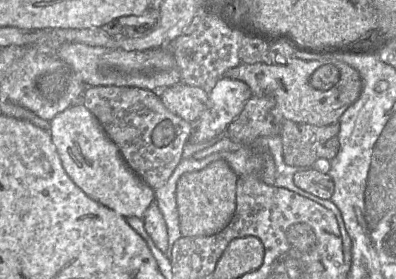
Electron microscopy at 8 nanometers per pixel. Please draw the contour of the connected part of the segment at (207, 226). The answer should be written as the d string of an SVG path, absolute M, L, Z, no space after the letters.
M219 159L203 169L183 174L176 185L176 204L182 237L210 236L225 228L236 209L238 176L228 163Z

